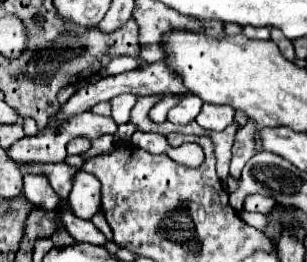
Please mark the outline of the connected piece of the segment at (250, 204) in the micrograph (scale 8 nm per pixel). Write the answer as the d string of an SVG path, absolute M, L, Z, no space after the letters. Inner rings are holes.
M256 193L256 195L246 195L246 199L244 199L246 211L258 211L258 213L268 215L272 211L272 207L274 207L274 199L270 199L266 195Z

